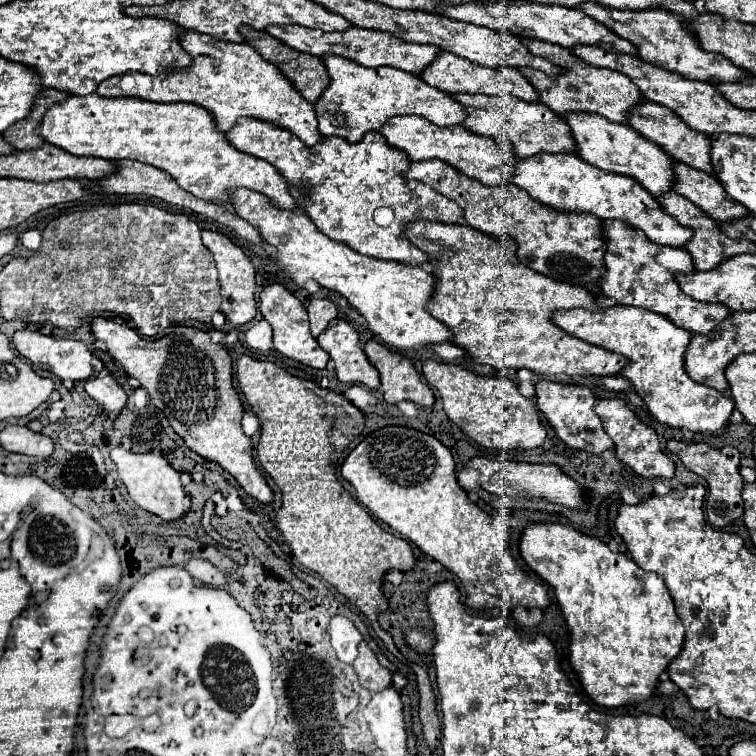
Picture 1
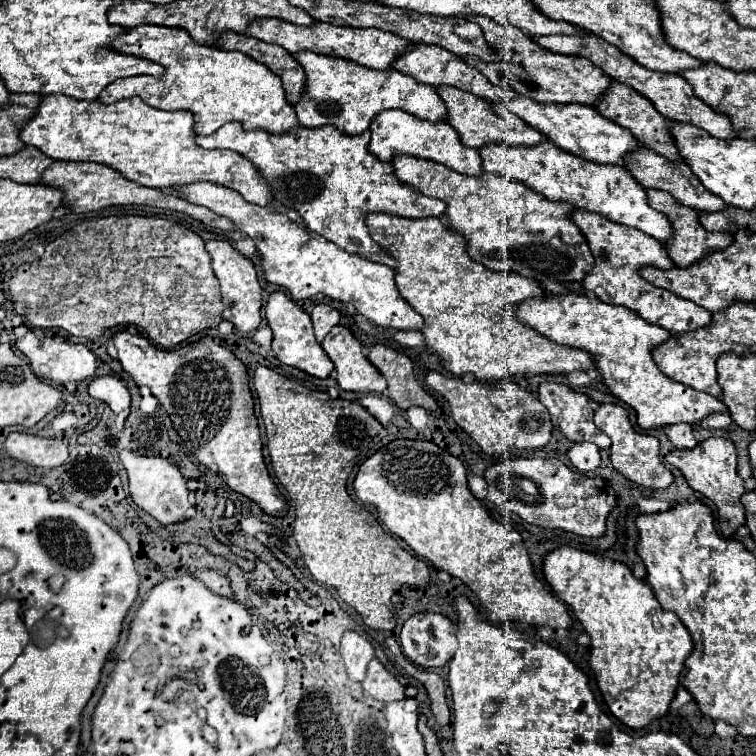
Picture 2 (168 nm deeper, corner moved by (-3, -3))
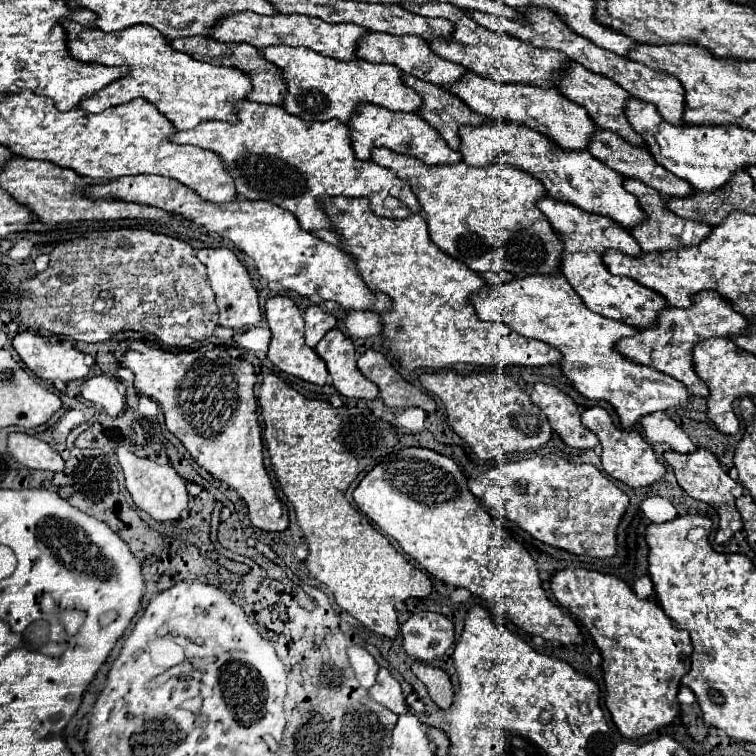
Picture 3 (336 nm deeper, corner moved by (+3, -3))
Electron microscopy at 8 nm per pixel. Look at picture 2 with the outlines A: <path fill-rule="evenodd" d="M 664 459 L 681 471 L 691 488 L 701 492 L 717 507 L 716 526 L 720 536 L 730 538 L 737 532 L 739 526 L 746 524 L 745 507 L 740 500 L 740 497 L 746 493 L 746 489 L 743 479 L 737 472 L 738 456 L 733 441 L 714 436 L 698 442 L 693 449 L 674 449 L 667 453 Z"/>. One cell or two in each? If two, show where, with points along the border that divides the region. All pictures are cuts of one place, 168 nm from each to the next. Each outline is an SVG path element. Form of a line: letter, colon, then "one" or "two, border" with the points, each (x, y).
A: one

